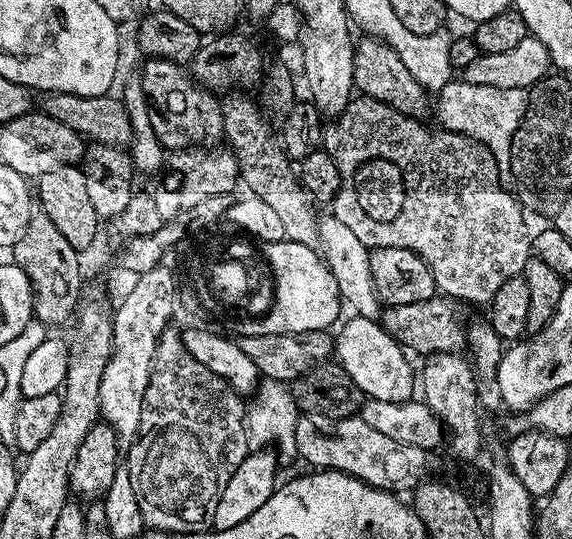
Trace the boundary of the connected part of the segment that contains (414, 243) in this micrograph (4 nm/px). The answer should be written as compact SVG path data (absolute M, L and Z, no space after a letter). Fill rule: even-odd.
M357 96L345 105L343 112L323 130L323 149L335 160L341 176L340 192L333 198L331 214L346 224L368 249L407 248L415 252L431 268L431 276L444 297L462 303L488 304L501 285L524 271L531 257L531 229L525 223L526 211L512 193L509 195L501 187L503 170L488 148L455 131L432 130L421 121L420 117L399 112L374 98ZM376 158L389 160L402 170L405 201L403 209L391 222L371 222L355 200L354 174L365 161Z

